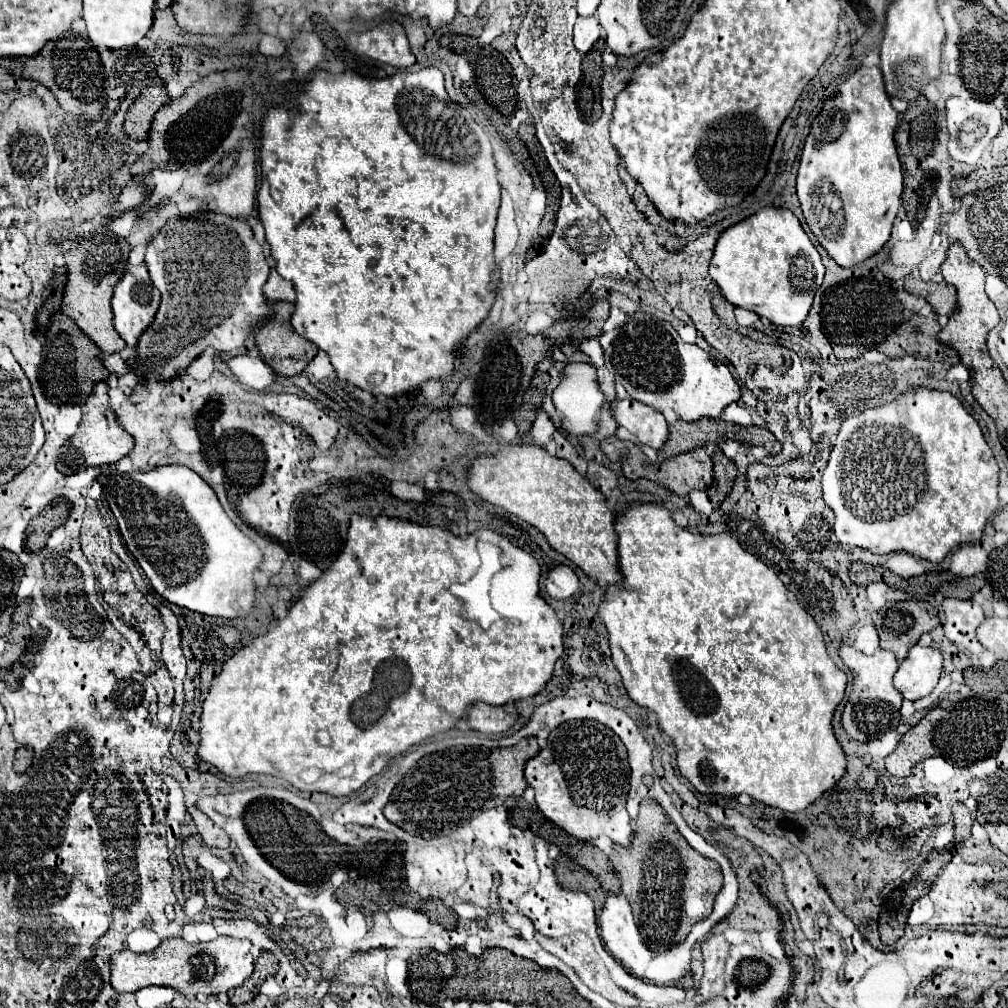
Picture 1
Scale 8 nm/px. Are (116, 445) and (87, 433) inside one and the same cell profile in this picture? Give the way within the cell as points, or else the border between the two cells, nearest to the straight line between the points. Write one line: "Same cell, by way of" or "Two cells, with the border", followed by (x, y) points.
Same cell, by way of (102, 445)

